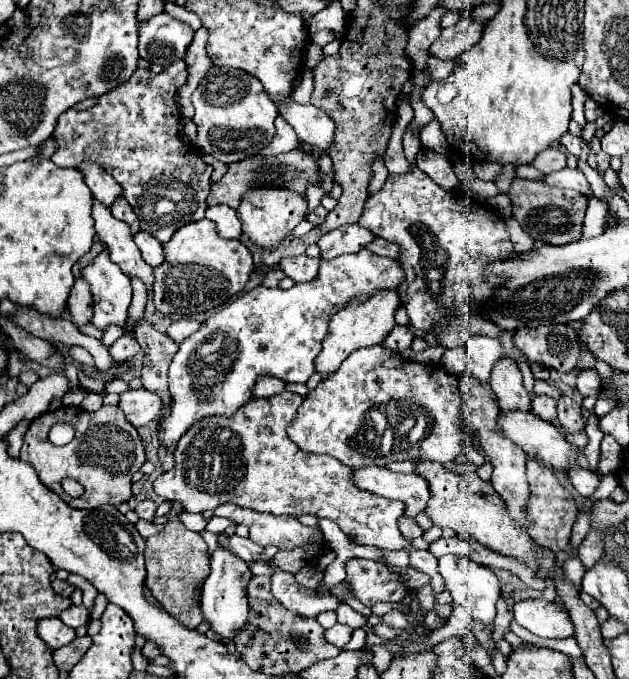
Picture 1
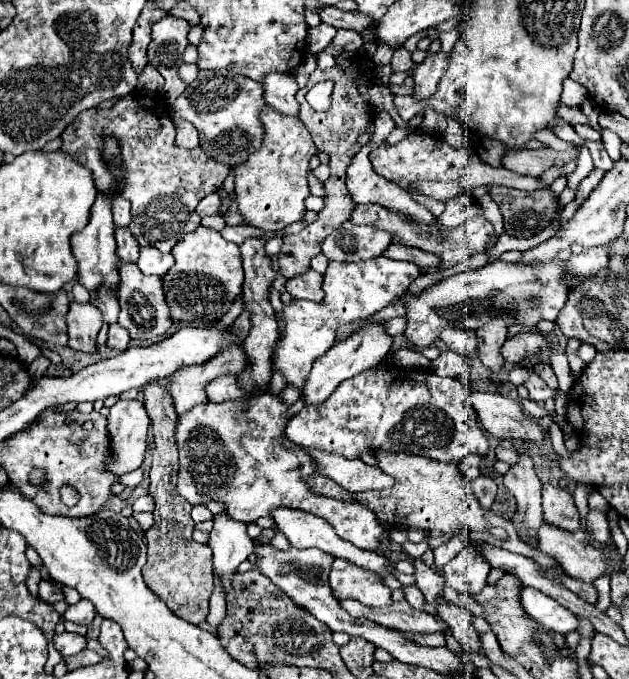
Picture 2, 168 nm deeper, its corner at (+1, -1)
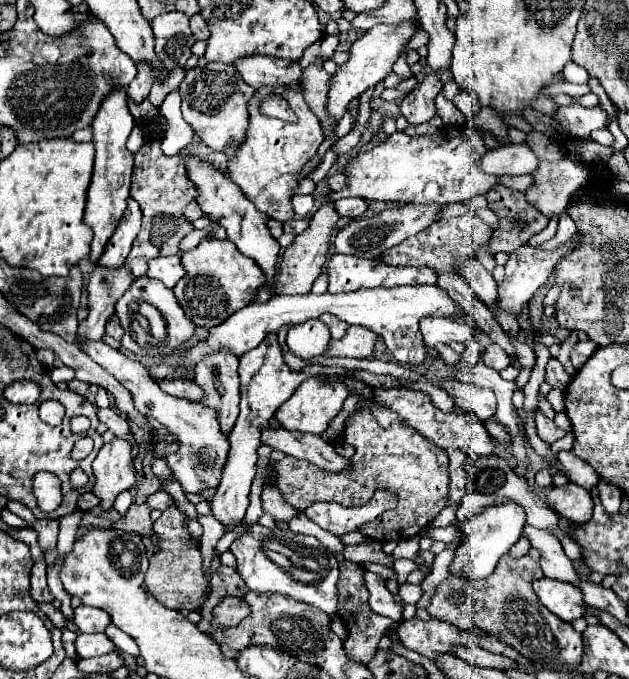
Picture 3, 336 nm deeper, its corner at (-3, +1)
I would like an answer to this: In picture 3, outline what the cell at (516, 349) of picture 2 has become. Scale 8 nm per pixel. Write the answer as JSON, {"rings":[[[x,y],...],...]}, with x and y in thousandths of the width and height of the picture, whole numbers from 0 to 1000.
{"rings":[[[781,505],[781,508],[768,517],[768,535],[777,538],[781,543],[797,546],[797,543],[803,543],[803,541],[812,538],[812,523],[803,520],[790,505]]]}

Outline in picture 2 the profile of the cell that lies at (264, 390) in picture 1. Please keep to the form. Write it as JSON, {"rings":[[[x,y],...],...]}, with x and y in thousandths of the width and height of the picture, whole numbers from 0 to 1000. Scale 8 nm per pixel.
{"rings":[[[370,552],[339,558],[339,564],[332,561],[329,570],[326,570],[326,579],[329,579],[329,594],[355,594],[355,591],[390,585],[390,576],[383,576],[377,570]]]}

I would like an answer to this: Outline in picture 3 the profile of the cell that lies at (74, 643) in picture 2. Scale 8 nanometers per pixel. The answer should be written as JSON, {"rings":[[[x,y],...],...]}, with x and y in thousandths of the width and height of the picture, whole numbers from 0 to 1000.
{"rings":[[[129,932],[119,944],[122,962],[126,968],[154,968],[154,965],[167,965],[173,959],[183,959],[186,953],[170,941],[167,932],[151,932],[151,935],[135,935]]]}

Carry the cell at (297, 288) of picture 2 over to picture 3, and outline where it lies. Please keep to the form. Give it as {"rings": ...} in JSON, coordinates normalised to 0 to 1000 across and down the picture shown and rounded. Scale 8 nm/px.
{"rings":[[[517,461],[517,467],[507,467],[514,476],[520,476],[520,482],[526,485],[526,496],[529,499],[542,499],[552,487],[555,479],[548,479],[548,473],[542,473],[539,467],[529,467],[526,461]]]}

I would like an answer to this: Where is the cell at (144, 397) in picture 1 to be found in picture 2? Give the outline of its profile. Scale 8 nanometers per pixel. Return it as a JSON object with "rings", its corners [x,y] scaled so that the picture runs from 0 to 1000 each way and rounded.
{"rings":[[[186,591],[176,599],[176,608],[170,617],[176,670],[167,676],[167,694],[192,703],[224,688],[231,661],[234,661],[234,629],[237,629],[237,611],[221,591]]]}

